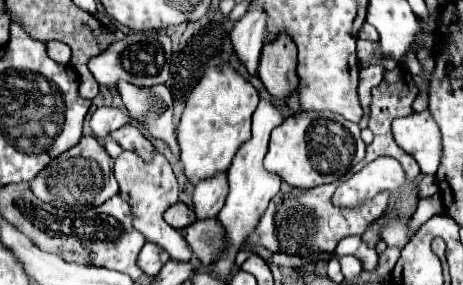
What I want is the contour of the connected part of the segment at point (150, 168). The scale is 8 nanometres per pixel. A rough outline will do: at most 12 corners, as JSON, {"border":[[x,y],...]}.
{"border":[[155,151],[115,159],[119,195],[133,225],[171,259],[191,249],[163,213],[177,203],[177,179]]}

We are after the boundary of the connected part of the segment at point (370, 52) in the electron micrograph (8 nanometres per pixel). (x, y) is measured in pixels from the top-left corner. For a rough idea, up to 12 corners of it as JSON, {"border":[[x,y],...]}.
{"border":[[358,39],[357,58],[362,67],[378,64],[386,70],[398,65],[393,59],[379,59],[377,42]]}

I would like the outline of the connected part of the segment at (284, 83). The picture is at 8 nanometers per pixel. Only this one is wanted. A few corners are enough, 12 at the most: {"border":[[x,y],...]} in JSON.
{"border":[[281,31],[265,43],[259,79],[285,99],[297,89],[297,51]]}

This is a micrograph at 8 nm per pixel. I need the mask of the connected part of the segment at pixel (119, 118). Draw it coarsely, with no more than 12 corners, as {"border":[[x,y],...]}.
{"border":[[99,107],[89,121],[97,139],[131,123],[127,111]]}

